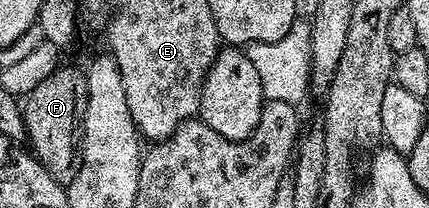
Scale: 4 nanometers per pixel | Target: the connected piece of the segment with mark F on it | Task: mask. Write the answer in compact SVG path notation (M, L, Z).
M57 68L54 73L47 75L35 91L27 94L23 101L23 116L25 118L25 131L28 144L33 144L31 148L32 156L41 162L42 167L53 176L59 184L68 186L75 179L75 175L81 166L81 150L79 148L79 134L83 129L85 119L85 108L87 107L87 79L82 70Z

